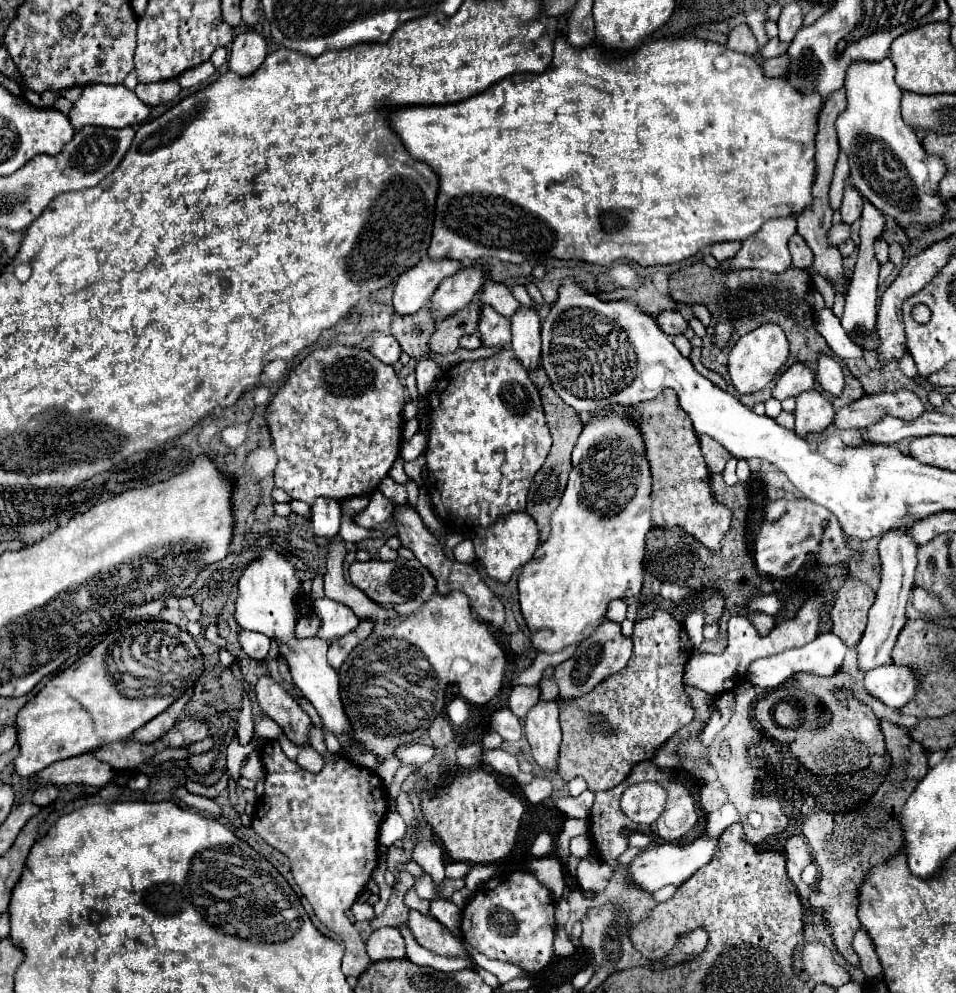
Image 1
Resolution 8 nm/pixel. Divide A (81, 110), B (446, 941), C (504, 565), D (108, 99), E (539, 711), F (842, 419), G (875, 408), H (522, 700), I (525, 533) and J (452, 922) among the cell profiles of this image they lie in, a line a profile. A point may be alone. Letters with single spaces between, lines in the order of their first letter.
A D
B
C I
E
F G
H
J

